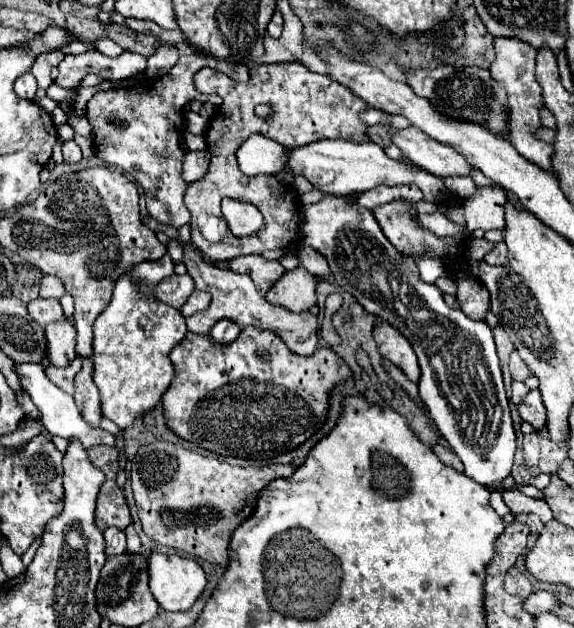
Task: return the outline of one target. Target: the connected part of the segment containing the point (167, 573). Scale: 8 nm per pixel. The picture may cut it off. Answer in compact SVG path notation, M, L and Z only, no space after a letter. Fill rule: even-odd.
M149 552L147 562L149 562L149 588L163 610L169 610L169 612L189 610L193 606L193 602L201 596L201 592L207 584L203 568L193 558L183 558L177 554Z

